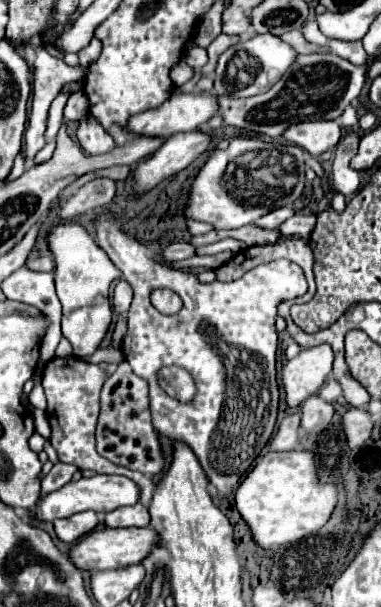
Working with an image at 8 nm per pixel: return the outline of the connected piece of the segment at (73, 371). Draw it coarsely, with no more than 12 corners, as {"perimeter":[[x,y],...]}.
{"perimeter":[[76,356],[42,372],[50,442],[60,462],[122,474],[154,492],[150,476],[116,466],[94,448],[106,372]]}

